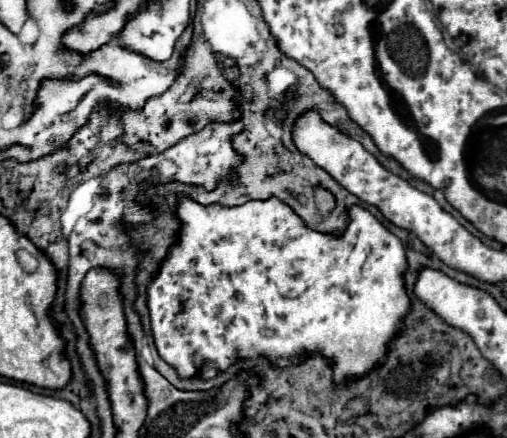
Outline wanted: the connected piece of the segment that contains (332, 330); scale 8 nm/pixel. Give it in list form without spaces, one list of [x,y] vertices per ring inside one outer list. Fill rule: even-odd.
[[[180,198],[178,216],[184,222],[182,240],[180,240],[180,244],[172,246],[168,256],[162,260],[160,274],[148,286],[150,324],[152,324],[158,354],[178,370],[180,378],[188,378],[188,376],[198,374],[198,370],[202,366],[216,366],[220,370],[226,370],[236,360],[236,356],[240,356],[240,358],[256,358],[256,356],[264,354],[276,366],[292,366],[292,364],[296,364],[300,360],[300,354],[304,350],[318,352],[318,354],[326,356],[328,362],[332,364],[334,380],[338,384],[344,378],[360,378],[362,374],[366,374],[374,364],[384,360],[386,344],[388,344],[390,336],[394,336],[398,332],[402,316],[410,308],[410,300],[408,300],[408,296],[404,292],[404,278],[402,278],[402,272],[406,268],[406,254],[404,254],[402,242],[392,232],[388,232],[368,210],[364,210],[360,206],[352,206],[348,210],[348,214],[350,214],[350,224],[348,224],[346,232],[340,238],[336,238],[336,236],[320,234],[320,232],[314,232],[314,230],[306,228],[302,224],[302,220],[292,212],[292,208],[282,204],[276,198],[252,200],[252,202],[246,202],[244,206],[234,206],[234,208],[226,208],[226,206],[220,206],[220,204],[200,206],[200,204],[192,202],[192,200]]]

